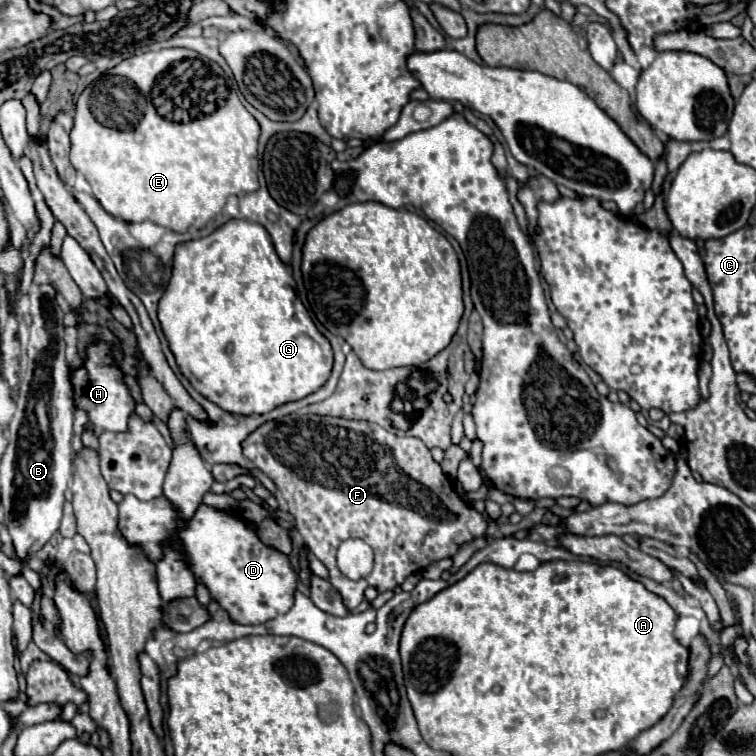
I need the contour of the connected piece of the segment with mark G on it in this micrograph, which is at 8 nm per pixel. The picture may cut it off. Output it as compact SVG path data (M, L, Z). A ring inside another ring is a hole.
M228 220L224 226L220 226L220 230L212 232L206 238L198 238L198 240L190 240L184 242L180 246L176 246L174 252L174 266L172 266L172 278L168 284L168 290L164 292L164 298L160 300L160 310L158 310L158 318L164 330L164 336L170 344L172 354L176 356L176 362L182 370L182 374L192 382L192 386L210 402L216 402L222 410L228 410L230 414L242 414L242 416L250 416L250 414L266 414L270 410L274 410L276 406L300 400L312 392L316 392L326 380L328 374L332 370L332 346L326 340L326 336L314 326L308 310L304 308L304 304L300 300L296 300L296 292L294 289L296 283L292 278L292 270L288 264L284 264L276 250L274 244L266 232L264 226L256 224L256 222L248 222L248 220ZM232 344L234 350L232 354L226 354L226 346Z

